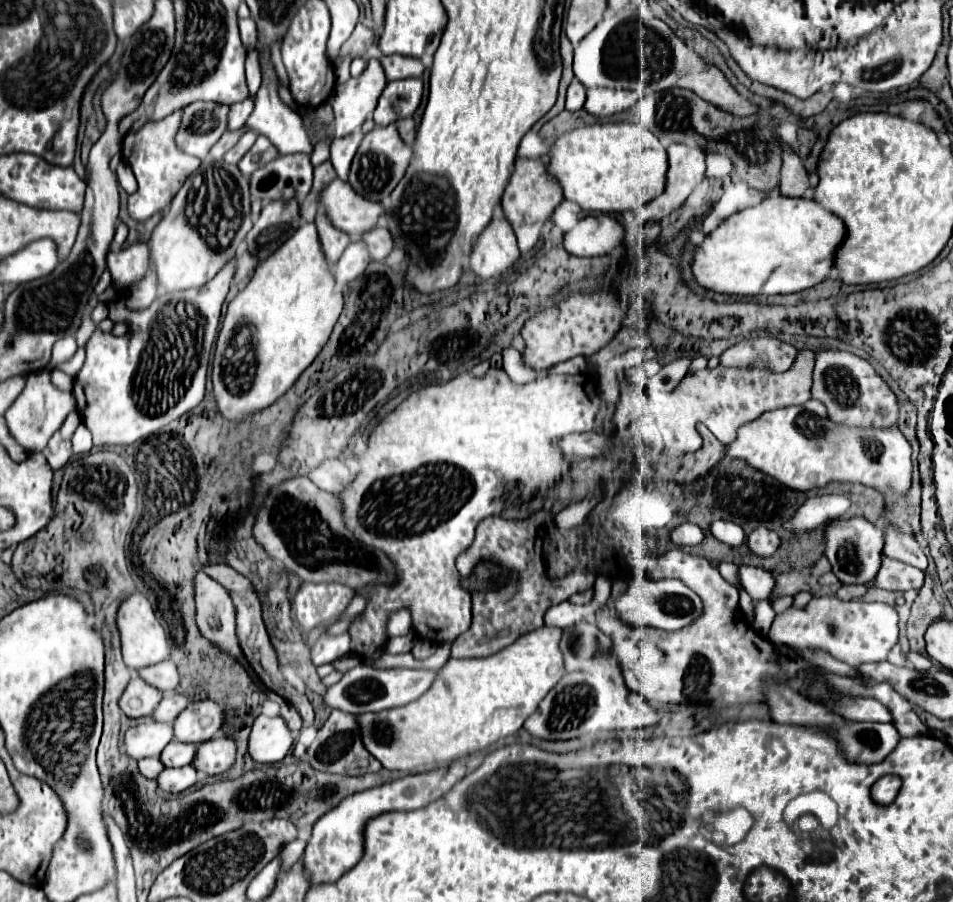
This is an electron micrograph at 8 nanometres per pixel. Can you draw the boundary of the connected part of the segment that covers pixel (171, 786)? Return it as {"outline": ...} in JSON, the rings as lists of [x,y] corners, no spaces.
{"outline":[[[181,766],[181,768],[165,768],[161,776],[157,776],[157,784],[163,792],[179,794],[187,788],[191,788],[197,780],[197,772],[193,766]]]}

